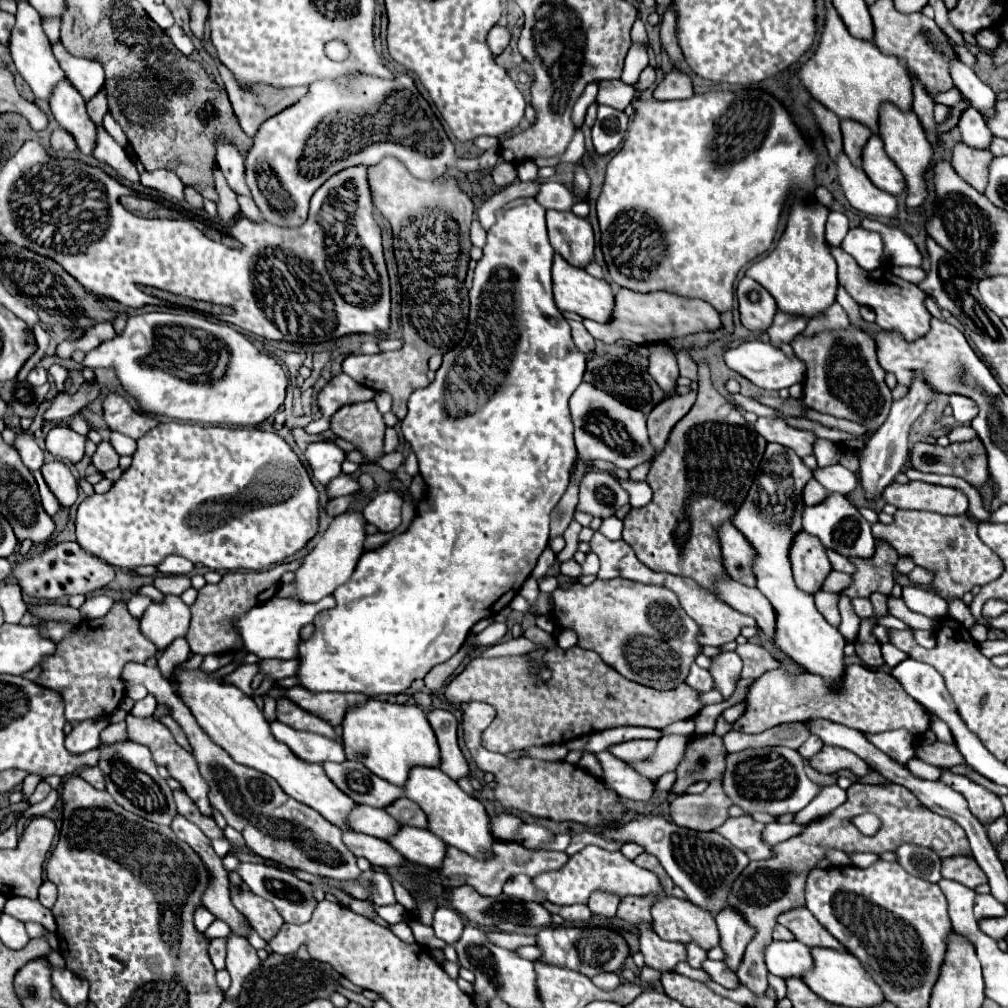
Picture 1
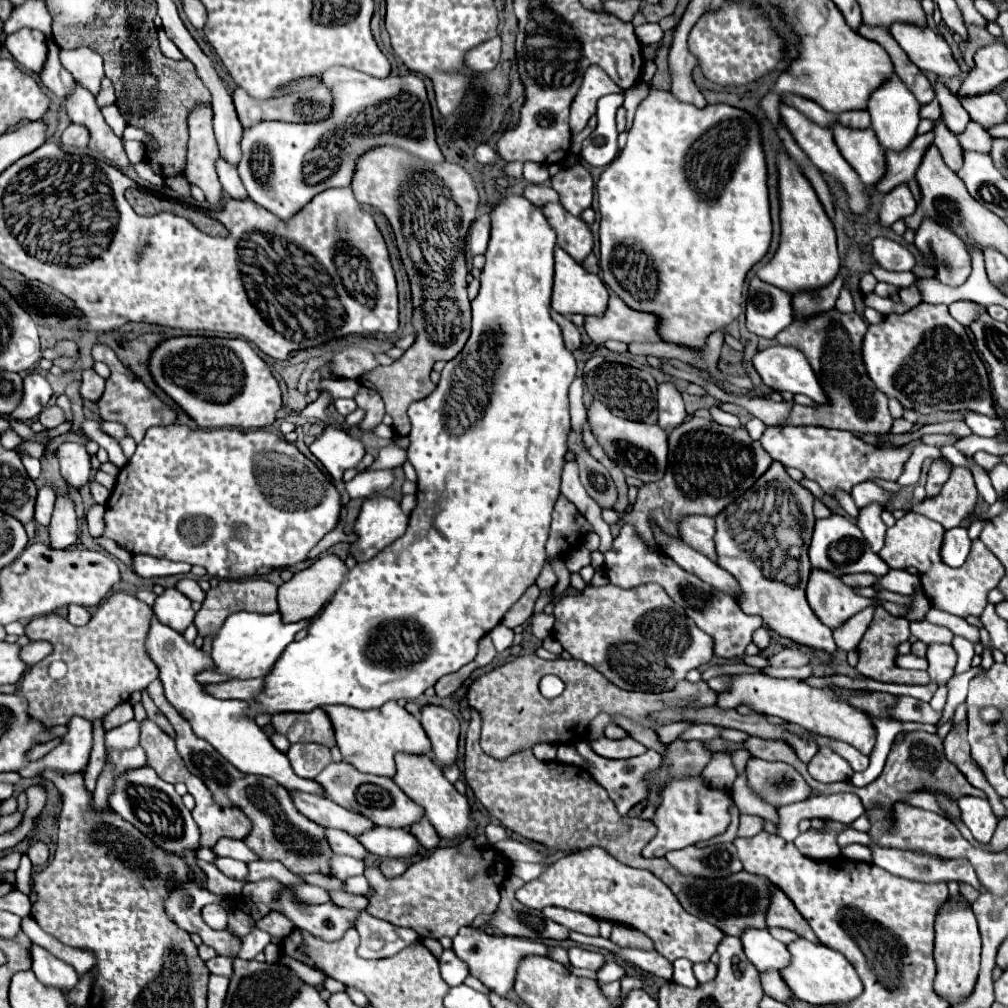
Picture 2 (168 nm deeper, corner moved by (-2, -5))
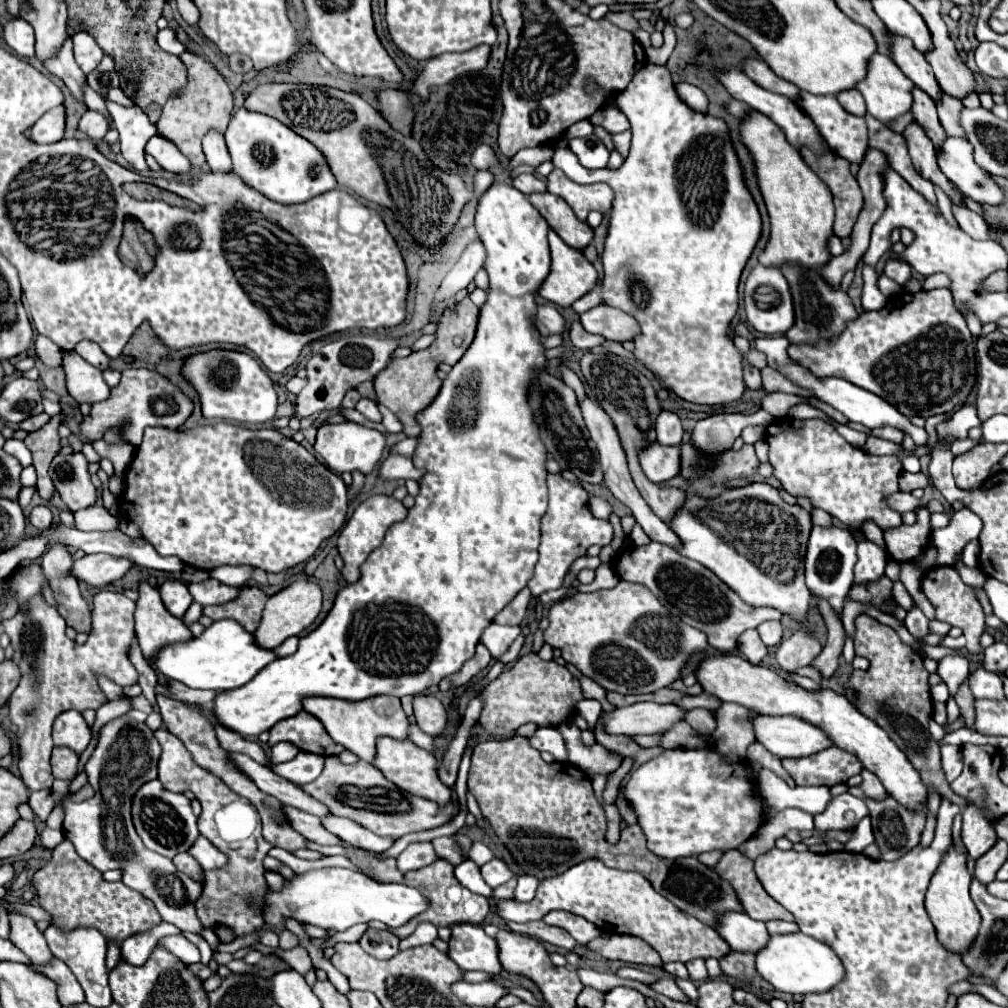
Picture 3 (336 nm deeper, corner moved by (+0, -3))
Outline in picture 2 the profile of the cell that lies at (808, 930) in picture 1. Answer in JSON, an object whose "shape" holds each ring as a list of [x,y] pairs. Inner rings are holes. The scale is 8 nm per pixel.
{"shape":[[[778,889],[778,891],[770,891],[770,905],[768,905],[768,919],[766,919],[768,927],[784,927],[790,929],[794,933],[798,933],[800,937],[818,943],[814,931],[810,929],[810,925],[806,923],[806,919],[798,913],[798,909],[794,909],[792,901]]]}

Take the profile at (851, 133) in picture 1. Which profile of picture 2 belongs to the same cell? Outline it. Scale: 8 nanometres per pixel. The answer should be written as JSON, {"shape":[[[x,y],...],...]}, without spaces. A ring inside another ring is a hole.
{"shape":[[[858,109],[858,111],[852,111],[852,113],[840,113],[838,121],[846,127],[852,127],[852,129],[870,127],[870,115],[868,115],[866,109]]]}

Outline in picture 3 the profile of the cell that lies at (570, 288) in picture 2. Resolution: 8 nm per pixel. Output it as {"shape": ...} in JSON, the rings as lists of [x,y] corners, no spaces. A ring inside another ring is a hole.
{"shape":[[[554,231],[548,233],[548,241],[552,251],[552,271],[538,293],[554,305],[570,307],[590,293],[600,283],[600,277],[582,251],[568,247]]]}

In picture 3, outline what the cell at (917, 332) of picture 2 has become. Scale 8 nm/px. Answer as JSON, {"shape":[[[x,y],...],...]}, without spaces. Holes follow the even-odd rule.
{"shape":[[[932,289],[918,293],[898,293],[890,297],[888,303],[880,311],[862,313],[830,347],[794,347],[790,345],[788,353],[798,363],[806,365],[818,377],[842,377],[866,391],[880,395],[890,401],[902,415],[914,417],[932,417],[938,413],[948,413],[964,405],[976,385],[976,351],[974,337],[966,327],[964,317],[954,307],[952,293],[948,289]]]}

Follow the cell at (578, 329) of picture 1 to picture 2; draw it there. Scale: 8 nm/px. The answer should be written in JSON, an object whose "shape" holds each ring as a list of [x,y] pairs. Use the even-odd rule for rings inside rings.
{"shape":[[[552,311],[552,319],[554,319],[554,321],[560,325],[560,329],[562,329],[564,345],[566,345],[570,351],[576,351],[576,349],[580,347],[580,331],[576,329],[576,325],[574,325],[568,317],[564,317],[564,315],[556,313],[556,311]]]}

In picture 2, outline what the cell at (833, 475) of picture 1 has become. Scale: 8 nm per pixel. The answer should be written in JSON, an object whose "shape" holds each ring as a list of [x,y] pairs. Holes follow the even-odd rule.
{"shape":[[[866,481],[860,483],[852,489],[852,499],[854,503],[862,509],[864,505],[870,505],[872,501],[880,501],[880,505],[884,505],[884,509],[888,507],[888,503],[892,501],[892,491],[882,489],[880,485],[876,485],[874,481]]]}

